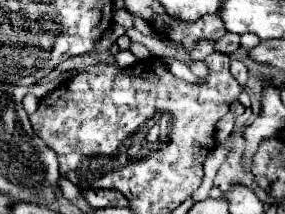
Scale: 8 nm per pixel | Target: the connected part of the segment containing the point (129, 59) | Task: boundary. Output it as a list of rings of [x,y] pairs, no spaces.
[[[119,50],[114,56],[114,59],[119,68],[134,66],[137,62],[137,59],[129,50]]]

